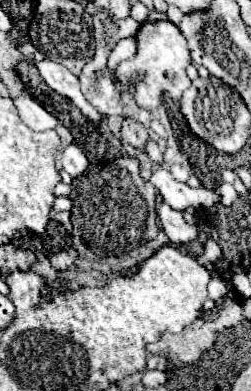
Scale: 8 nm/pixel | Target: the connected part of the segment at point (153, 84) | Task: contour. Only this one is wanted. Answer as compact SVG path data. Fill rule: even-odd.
M155 21L155 23L145 23L141 25L139 33L137 33L137 45L139 45L139 51L135 55L135 59L129 59L125 63L121 63L117 67L117 75L119 75L119 81L125 83L129 81L135 73L143 71L145 77L135 85L133 91L125 89L123 85L115 83L115 87L121 91L121 93L131 93L137 103L145 109L155 109L159 105L159 97L161 95L167 95L171 97L173 101L179 101L183 91L191 85L189 77L185 75L185 67L189 65L191 57L189 57L189 49L187 49L187 41L185 37L181 35L181 31L171 23L171 21Z

